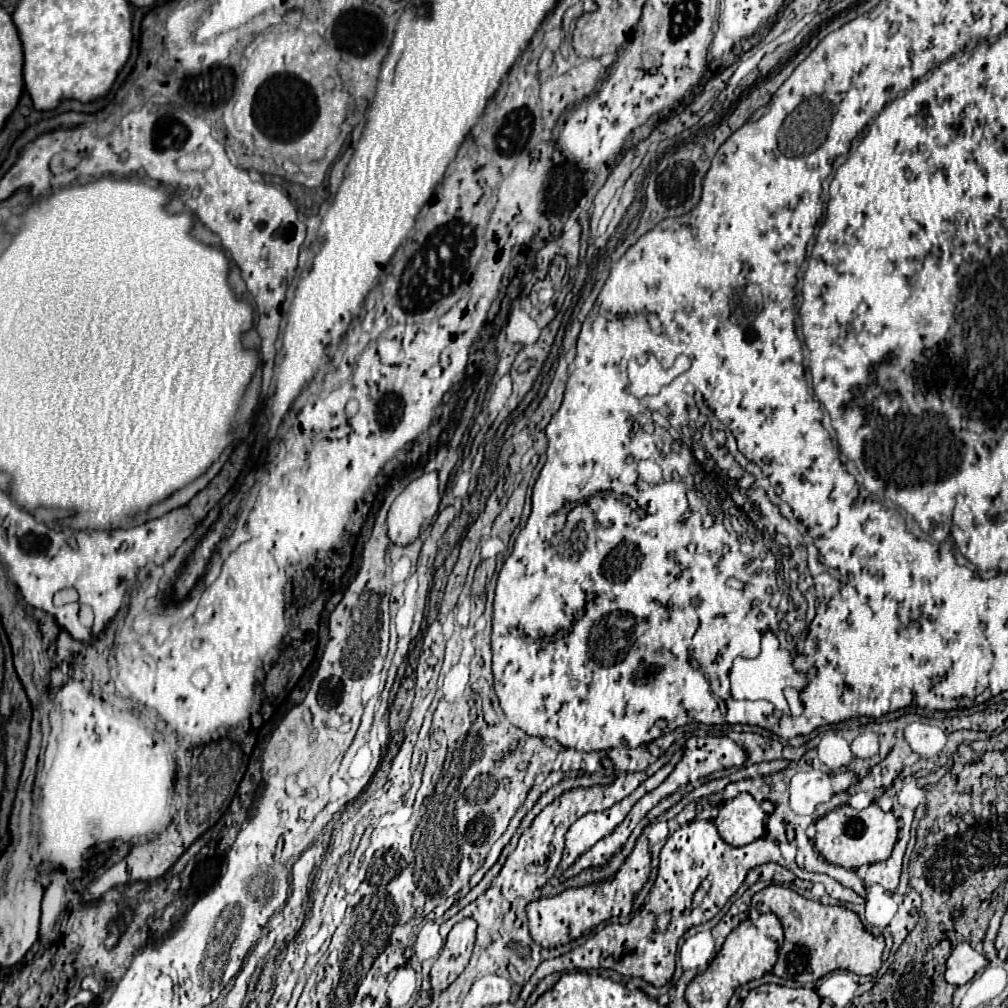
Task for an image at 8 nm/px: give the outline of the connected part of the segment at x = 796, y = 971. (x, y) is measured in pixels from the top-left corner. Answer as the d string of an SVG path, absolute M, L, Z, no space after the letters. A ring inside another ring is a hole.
M768 886L752 898L752 908L758 912L774 912L784 926L784 944L778 952L774 974L792 982L816 982L834 970L848 970L854 974L874 974L882 966L884 938L872 936L858 914L844 906L826 906L816 900L806 900L784 886Z

